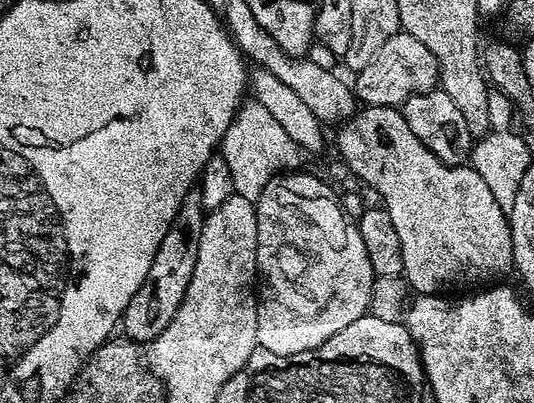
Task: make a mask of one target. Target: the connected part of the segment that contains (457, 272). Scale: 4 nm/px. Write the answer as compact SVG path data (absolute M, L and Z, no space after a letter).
M364 106L339 129L335 139L338 158L358 182L360 179L368 183L383 198L381 206L389 213L389 221L393 221L393 229L397 229L397 241L401 241L402 277L412 292L438 295L446 292L446 287L459 287L462 283L471 289L482 279L498 280L495 278L512 266L509 215L497 205L484 178L471 165L451 166L439 160L409 129L402 110Z

